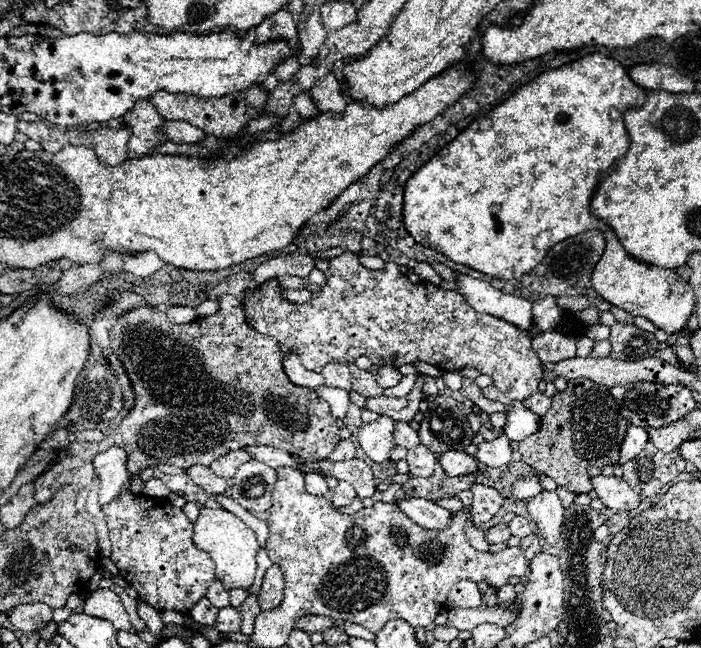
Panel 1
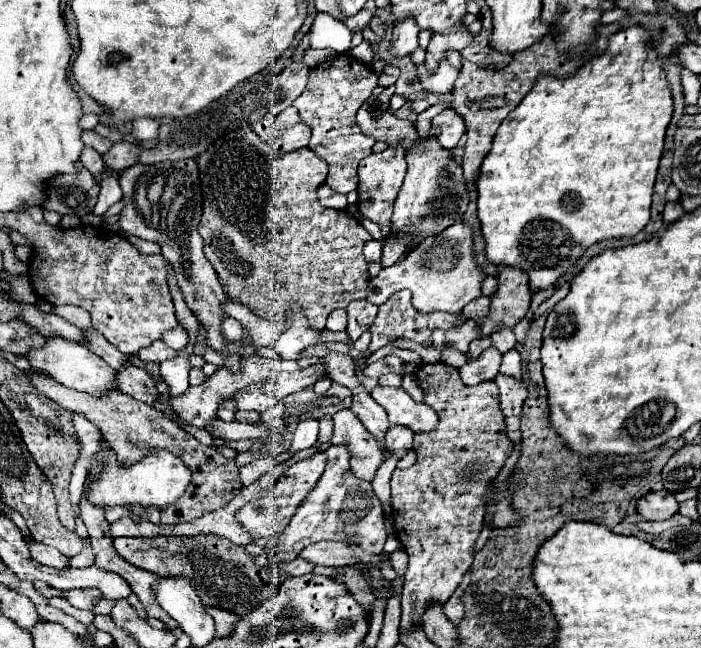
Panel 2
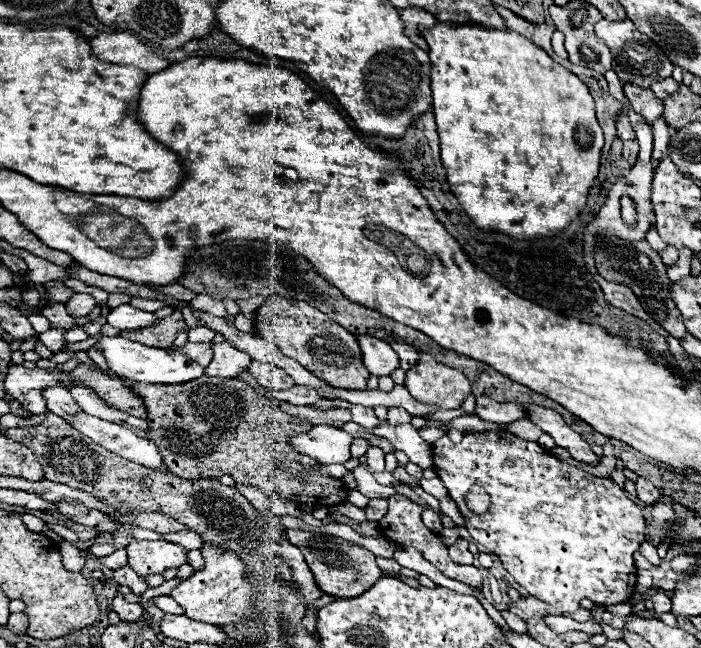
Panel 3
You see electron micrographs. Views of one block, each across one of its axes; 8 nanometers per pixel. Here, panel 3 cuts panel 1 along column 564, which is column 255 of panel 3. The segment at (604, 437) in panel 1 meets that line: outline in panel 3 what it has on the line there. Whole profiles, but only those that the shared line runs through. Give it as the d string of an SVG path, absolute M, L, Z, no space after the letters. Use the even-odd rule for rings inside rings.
M202 376L200 380L192 380L188 384L178 384L168 388L168 384L132 384L132 390L142 396L148 408L148 424L150 424L150 440L160 448L162 460L168 466L168 470L180 478L188 480L200 480L200 478L220 478L220 476L232 476L238 484L248 484L264 494L282 494L288 500L302 502L302 496L314 498L322 506L336 506L346 502L348 488L342 480L336 478L322 478L320 474L310 474L306 478L290 476L286 474L280 464L288 458L298 458L304 466L316 466L312 458L306 458L304 454L290 448L290 438L300 436L302 432L308 432L312 428L308 422L302 422L300 418L284 414L278 406L280 400L274 396L266 396L256 392L250 384L238 380L238 378L220 378L212 380L210 376Z

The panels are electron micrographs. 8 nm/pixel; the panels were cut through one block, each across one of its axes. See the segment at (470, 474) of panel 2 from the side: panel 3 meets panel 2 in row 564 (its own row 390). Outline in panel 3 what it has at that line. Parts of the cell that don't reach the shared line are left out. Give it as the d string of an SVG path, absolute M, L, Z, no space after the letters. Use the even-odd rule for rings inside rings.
M420 352L418 364L406 372L404 386L418 402L436 404L440 410L462 406L470 394L470 384L460 370L448 368L424 352Z

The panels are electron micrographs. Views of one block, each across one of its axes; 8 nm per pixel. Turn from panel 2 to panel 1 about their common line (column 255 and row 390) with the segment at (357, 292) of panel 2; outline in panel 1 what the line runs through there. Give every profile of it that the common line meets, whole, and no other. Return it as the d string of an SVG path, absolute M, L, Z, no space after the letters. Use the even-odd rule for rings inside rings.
M232 294L220 296L220 298L218 298L218 306L220 306L220 310L218 310L216 314L212 314L212 316L202 316L202 318L190 322L190 324L172 324L172 322L166 318L164 312L160 312L160 310L156 310L156 308L152 308L152 306L138 308L136 314L134 314L134 312L130 314L130 324L124 322L124 332L122 332L122 336L120 336L120 340L124 340L124 342L112 342L112 350L114 350L114 354L116 354L118 358L116 358L114 354L110 356L112 362L114 362L114 364L110 366L110 372L118 378L118 384L122 386L122 392L124 392L124 410L122 410L122 416L126 416L126 414L128 414L128 416L126 416L126 418L110 432L110 436L104 438L102 442L72 442L68 454L66 454L66 452L60 452L58 458L56 458L56 462L48 468L48 472L44 472L44 474L34 482L34 498L36 498L40 504L42 504L42 502L48 502L48 500L52 498L52 494L56 492L56 486L60 484L60 480L94 480L94 478L96 478L96 472L94 472L94 468L92 468L92 456L98 454L98 452L108 450L108 448L114 446L114 444L124 446L124 450L128 452L128 472L130 472L130 474L136 474L136 472L140 472L142 468L154 464L152 458L156 458L158 452L160 452L160 456L162 456L162 464L176 466L176 468L188 468L188 464L208 464L208 466L210 466L218 456L222 456L222 454L226 454L226 452L230 452L230 450L244 448L244 446L274 446L274 448L280 448L280 450L286 450L286 452L304 456L304 458L308 458L308 460L320 460L320 458L328 458L328 456L330 456L330 452L332 452L332 450L336 448L336 444L340 442L340 436L338 436L340 428L336 426L336 418L332 418L332 414L330 414L330 406L328 406L324 400L320 400L314 390L310 390L310 388L296 388L296 386L286 378L286 374L284 374L284 370L282 370L282 356L284 356L284 352L278 348L278 342L276 342L272 336L264 336L264 334L260 334L260 332L248 328L246 318L244 318L242 304L240 304L240 300L238 300L236 296L232 296Z

